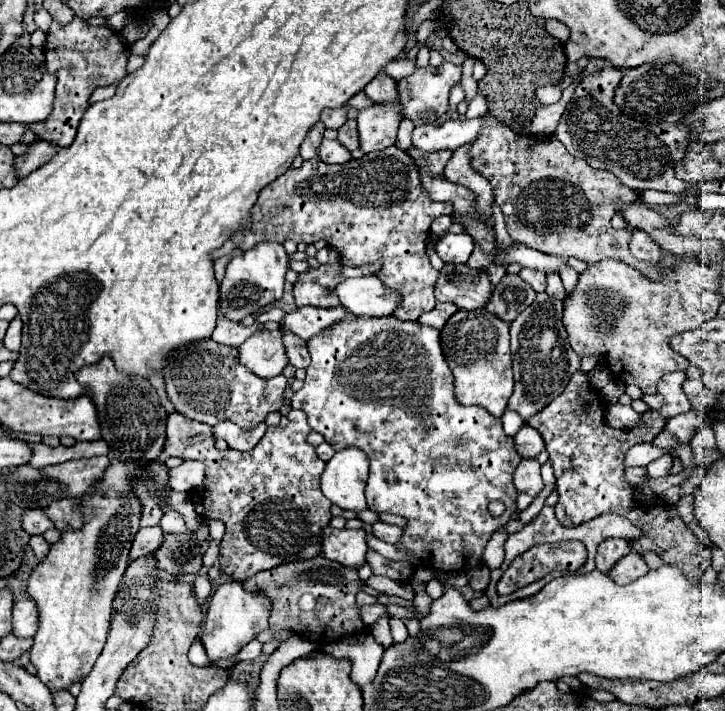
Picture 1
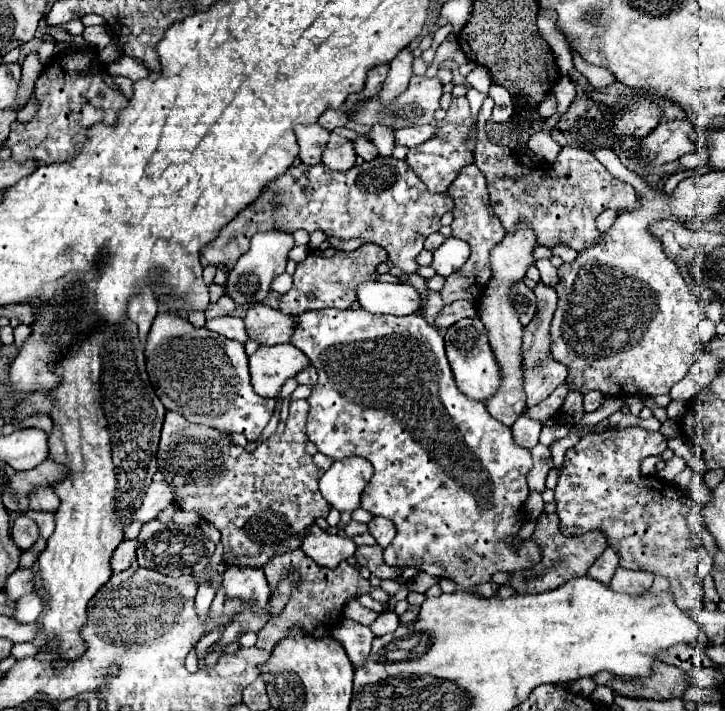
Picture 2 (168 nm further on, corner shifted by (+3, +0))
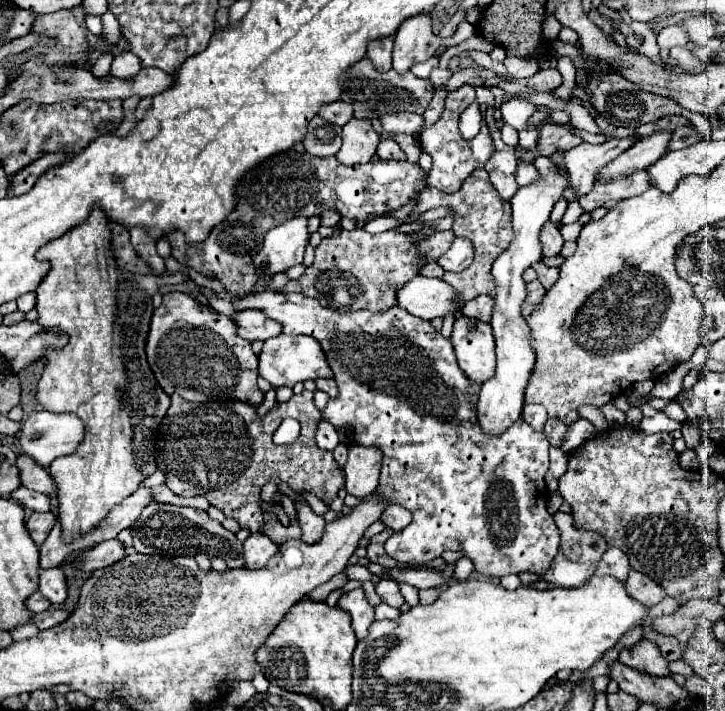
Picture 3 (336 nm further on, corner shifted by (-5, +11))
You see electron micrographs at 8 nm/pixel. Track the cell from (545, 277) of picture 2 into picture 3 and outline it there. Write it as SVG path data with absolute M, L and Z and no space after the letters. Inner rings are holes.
M546 221L546 225L542 227L542 231L540 231L540 243L542 243L542 255L544 257L552 257L552 255L560 253L564 239L562 239L558 227L552 221Z

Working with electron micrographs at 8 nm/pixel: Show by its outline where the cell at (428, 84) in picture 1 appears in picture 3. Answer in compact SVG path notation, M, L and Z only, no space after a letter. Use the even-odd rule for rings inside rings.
M368 57L354 63L346 73L342 73L340 85L342 85L340 99L354 107L354 117L358 119L376 119L384 113L398 113L398 111L412 111L422 115L434 95L432 83L428 79L418 79L410 71L406 71L404 75L396 73L394 69L380 73L374 69Z

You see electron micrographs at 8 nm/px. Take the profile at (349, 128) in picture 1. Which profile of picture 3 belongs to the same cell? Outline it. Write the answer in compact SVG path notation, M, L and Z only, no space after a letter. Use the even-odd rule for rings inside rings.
M384 139L384 141L380 141L380 145L378 145L378 155L380 155L382 159L406 161L406 153L404 153L404 151L398 147L398 143L392 141L392 139Z

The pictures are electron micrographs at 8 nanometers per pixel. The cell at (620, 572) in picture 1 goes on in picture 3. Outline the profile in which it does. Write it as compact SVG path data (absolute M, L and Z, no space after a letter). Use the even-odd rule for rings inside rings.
M630 571L624 587L632 599L636 599L638 603L642 603L646 607L656 605L666 597L666 593L664 593L664 589L660 589L660 585L656 585L650 577L644 577L644 573L636 573L636 571Z

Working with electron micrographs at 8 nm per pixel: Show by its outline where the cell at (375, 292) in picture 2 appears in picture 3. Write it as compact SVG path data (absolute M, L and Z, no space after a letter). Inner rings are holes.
M418 275L400 289L398 305L420 319L432 321L436 317L446 317L448 313L456 315L464 303L456 301L456 291L442 279Z

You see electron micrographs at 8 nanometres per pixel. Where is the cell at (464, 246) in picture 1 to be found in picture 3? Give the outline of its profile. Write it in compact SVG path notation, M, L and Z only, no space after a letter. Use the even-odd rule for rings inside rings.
M456 237L452 247L438 259L438 265L444 271L464 271L466 267L470 267L472 257L474 257L472 243L468 239Z

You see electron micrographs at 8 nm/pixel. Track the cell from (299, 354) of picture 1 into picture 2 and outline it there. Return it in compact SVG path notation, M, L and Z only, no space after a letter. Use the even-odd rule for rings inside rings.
M310 364L306 368L302 368L298 374L296 374L296 380L298 384L306 384L312 388L312 384L316 384L316 368Z

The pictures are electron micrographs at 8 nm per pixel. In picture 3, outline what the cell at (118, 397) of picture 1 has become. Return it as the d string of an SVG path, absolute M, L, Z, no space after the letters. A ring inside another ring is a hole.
M94 207L90 211L92 215L88 215L86 221L82 221L80 225L76 225L74 229L70 229L68 233L64 233L62 237L46 243L44 247L38 249L36 257L40 261L48 261L50 263L50 271L46 273L46 277L42 279L40 287L36 289L36 295L38 295L38 301L36 301L36 311L40 313L40 319L38 323L44 325L46 329L52 329L56 327L58 331L64 331L70 335L70 341L68 345L62 349L62 351L50 351L48 357L46 357L46 369L42 373L42 379L38 383L38 401L42 403L42 407L46 411L70 411L70 413L76 413L84 425L86 425L86 439L84 443L76 449L76 453L68 455L68 457L60 457L56 461L52 461L50 465L50 475L54 477L56 485L58 485L58 501L60 501L60 509L58 509L58 519L62 523L62 529L64 529L64 541L72 541L74 537L78 537L80 533L86 533L90 529L94 529L100 521L104 521L104 517L110 513L110 509L114 505L118 505L120 501L124 501L128 495L132 495L140 483L152 475L156 471L156 463L154 463L154 443L156 443L156 429L160 427L160 421L162 417L166 415L168 411L168 405L170 405L170 397L160 389L158 381L152 377L152 371L148 367L148 361L146 361L146 353L144 353L144 345L146 345L146 335L148 335L148 325L150 325L150 317L152 317L152 297L154 293L158 291L158 283L156 283L156 275L134 275L134 273L128 273L128 271L120 271L118 265L116 265L116 257L114 257L114 251L112 251L112 233L110 233L110 221L108 217L104 215L102 209Z

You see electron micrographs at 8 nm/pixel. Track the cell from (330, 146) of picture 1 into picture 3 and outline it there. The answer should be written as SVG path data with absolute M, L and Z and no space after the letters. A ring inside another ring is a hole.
M352 119L342 129L342 147L336 159L344 165L368 163L376 155L380 135L372 129L368 119Z

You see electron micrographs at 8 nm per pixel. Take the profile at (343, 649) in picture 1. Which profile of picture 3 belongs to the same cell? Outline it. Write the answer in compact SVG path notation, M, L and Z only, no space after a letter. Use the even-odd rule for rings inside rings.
M362 587L358 589L352 589L352 591L346 591L340 601L338 601L338 607L348 611L352 615L352 627L354 627L354 633L358 639L364 639L368 635L368 627L372 625L374 621L374 607L368 603L366 599L366 593Z

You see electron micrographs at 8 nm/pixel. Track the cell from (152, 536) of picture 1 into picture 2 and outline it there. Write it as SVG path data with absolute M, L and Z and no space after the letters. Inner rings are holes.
M124 540L124 544L120 544L120 548L116 548L116 552L112 554L112 570L114 572L128 570L136 562L136 548L138 540Z

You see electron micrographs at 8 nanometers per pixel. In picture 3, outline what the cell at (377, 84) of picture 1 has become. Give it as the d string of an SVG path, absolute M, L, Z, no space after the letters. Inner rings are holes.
M380 37L380 39L372 39L368 43L368 57L372 59L374 67L380 71L388 71L392 69L392 43L394 37Z

